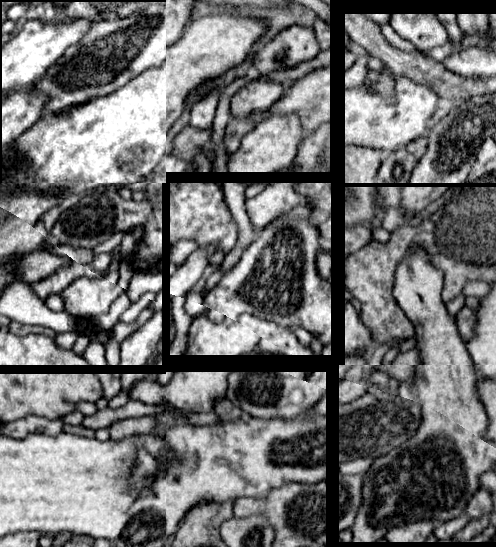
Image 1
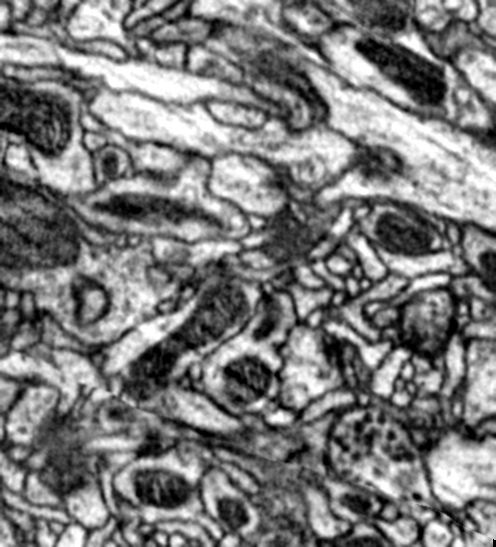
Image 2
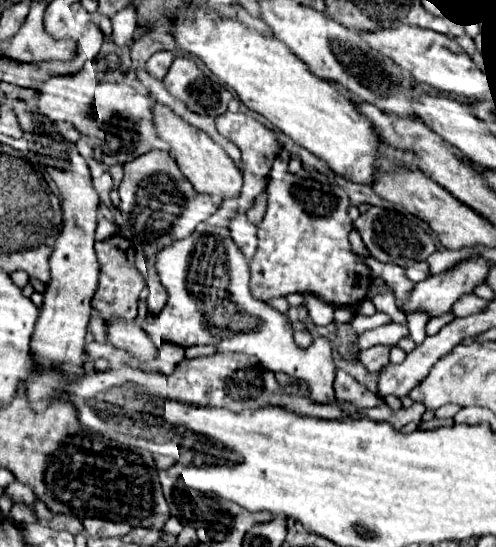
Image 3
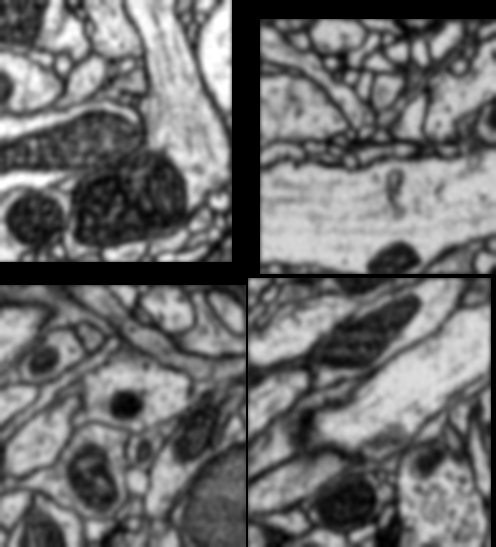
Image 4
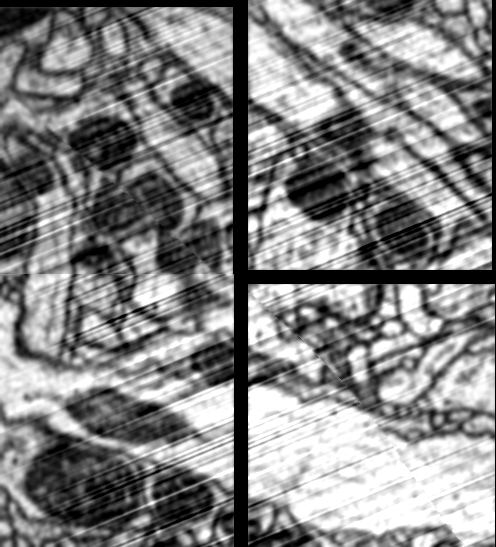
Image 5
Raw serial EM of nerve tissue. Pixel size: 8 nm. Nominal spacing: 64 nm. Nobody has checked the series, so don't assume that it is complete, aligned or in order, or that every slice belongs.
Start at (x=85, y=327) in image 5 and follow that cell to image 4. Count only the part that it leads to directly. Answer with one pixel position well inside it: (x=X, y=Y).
(x=86, y=78)

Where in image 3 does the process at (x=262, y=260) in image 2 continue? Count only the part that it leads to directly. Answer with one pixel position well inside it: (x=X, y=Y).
(x=318, y=312)

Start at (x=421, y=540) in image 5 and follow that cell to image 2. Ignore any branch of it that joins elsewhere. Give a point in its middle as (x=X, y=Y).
(x=403, y=531)

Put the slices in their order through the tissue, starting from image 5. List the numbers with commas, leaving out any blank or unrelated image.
5, 3, 4, 1, 2

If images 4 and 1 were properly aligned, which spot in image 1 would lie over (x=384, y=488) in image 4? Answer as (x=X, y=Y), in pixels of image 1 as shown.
(x=126, y=204)

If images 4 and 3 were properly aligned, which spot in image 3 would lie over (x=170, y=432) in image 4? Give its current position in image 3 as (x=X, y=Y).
(x=70, y=134)

